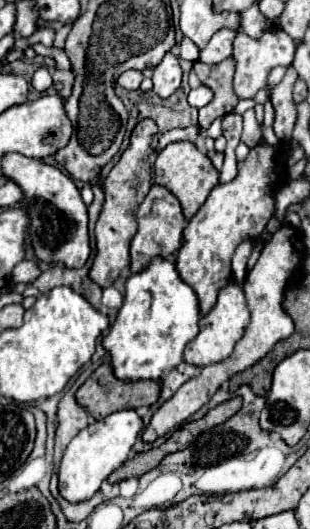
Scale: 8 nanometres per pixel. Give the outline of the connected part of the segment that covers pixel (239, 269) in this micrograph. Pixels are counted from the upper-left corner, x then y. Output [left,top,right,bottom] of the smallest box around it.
[233,239,255,283]

